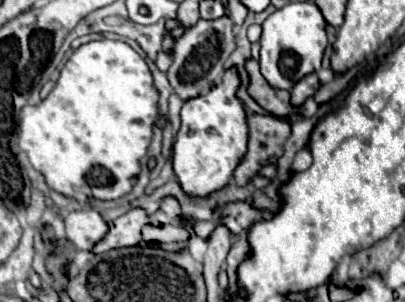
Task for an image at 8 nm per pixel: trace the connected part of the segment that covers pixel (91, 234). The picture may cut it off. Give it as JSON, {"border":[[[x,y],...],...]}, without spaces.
{"border":[[[75,210],[63,218],[67,240],[77,250],[91,250],[105,234],[107,222],[95,210]]]}

